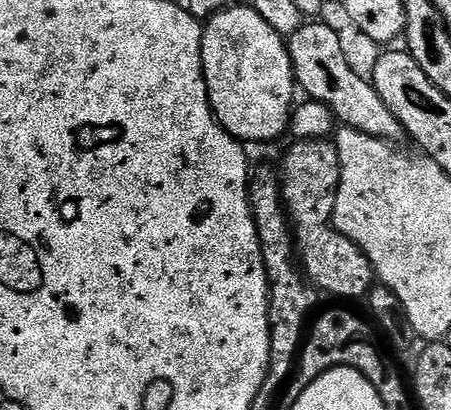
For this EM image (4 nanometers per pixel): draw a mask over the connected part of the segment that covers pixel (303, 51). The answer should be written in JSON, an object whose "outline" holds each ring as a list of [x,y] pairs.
{"outline":[[[319,20],[305,21],[294,34],[287,39],[288,55],[292,61],[292,71],[296,73],[296,84],[301,91],[304,90],[316,102],[325,102],[331,113],[337,119],[341,118],[343,125],[353,130],[362,130],[367,134],[372,134],[375,138],[384,138],[387,142],[393,144],[399,143],[405,137],[402,124],[398,120],[398,116],[394,116],[394,112],[390,112],[390,108],[386,108],[386,100],[382,100],[382,96],[378,96],[378,92],[373,88],[371,81],[362,76],[358,76],[354,69],[350,68],[350,63],[346,60],[346,55],[342,52],[341,41],[334,29],[328,28],[324,22]]]}

